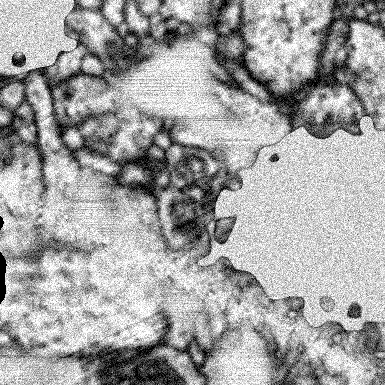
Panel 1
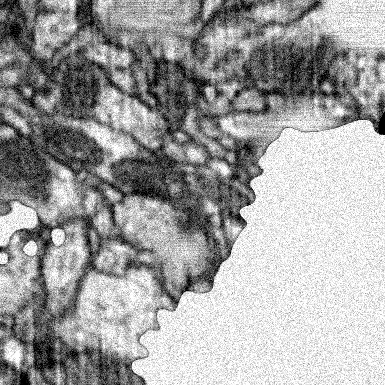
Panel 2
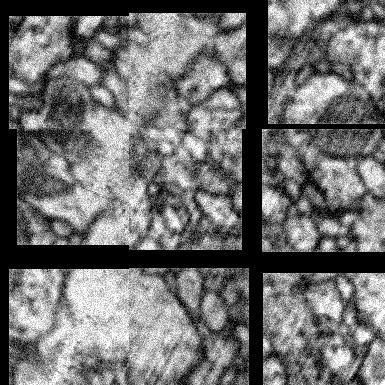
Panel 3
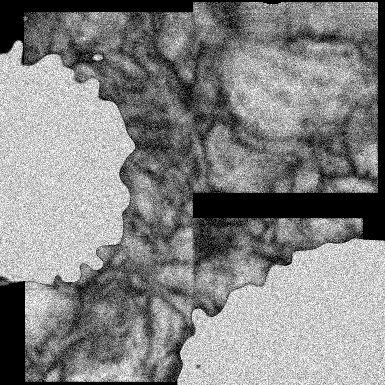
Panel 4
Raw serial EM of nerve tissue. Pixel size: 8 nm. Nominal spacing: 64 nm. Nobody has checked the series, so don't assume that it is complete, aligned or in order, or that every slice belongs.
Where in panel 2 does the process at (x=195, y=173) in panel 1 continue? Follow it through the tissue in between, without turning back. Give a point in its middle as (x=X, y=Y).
(x=190, y=153)

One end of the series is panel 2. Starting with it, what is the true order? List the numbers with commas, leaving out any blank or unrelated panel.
2, 3, 4, 1

